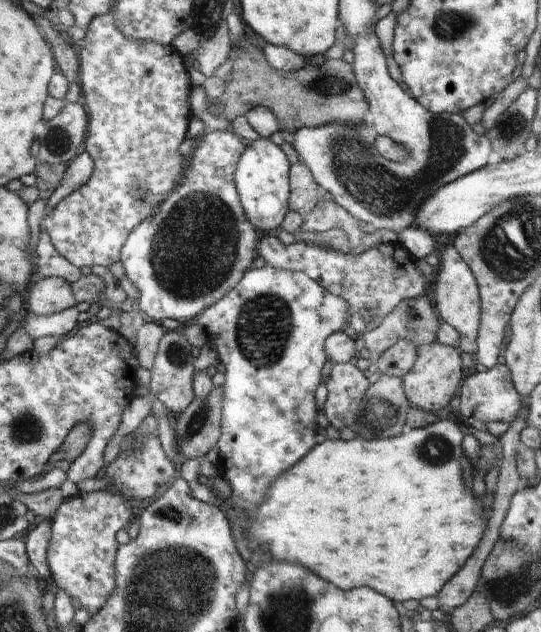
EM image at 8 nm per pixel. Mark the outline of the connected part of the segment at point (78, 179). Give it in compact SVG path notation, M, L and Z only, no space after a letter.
M82 150L67 166L60 185L47 199L46 211L52 211L68 194L88 184L93 172L95 172L95 160L86 150Z

